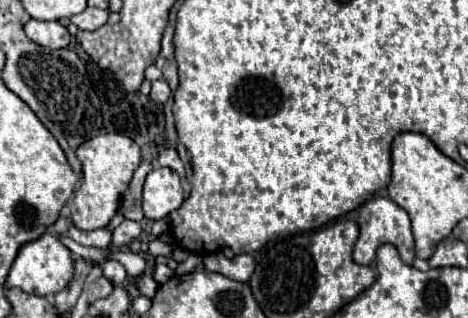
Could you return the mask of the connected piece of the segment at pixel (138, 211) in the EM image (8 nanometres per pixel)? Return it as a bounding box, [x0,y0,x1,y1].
[122,161,154,221]

